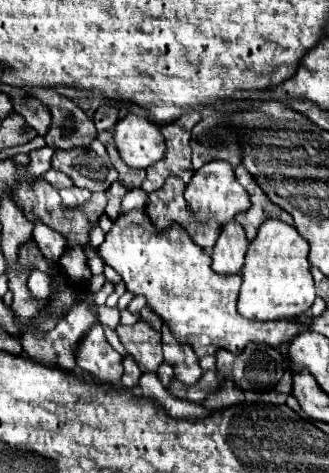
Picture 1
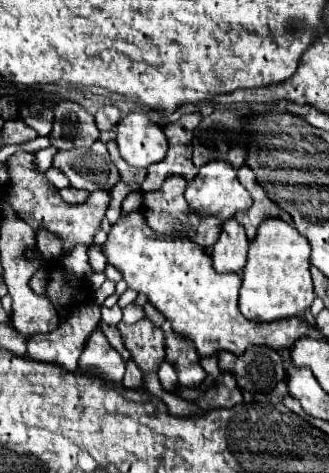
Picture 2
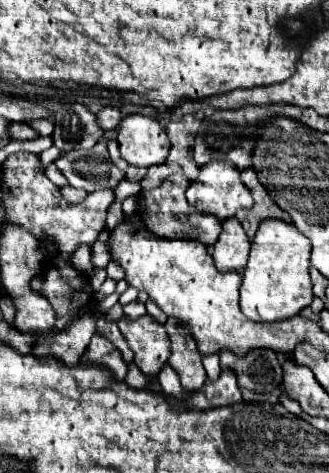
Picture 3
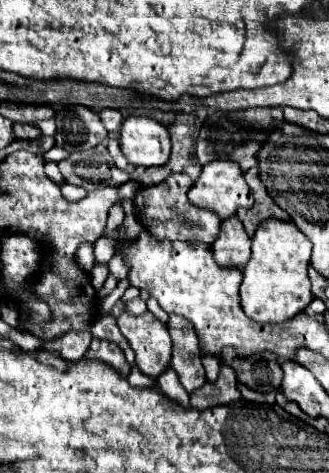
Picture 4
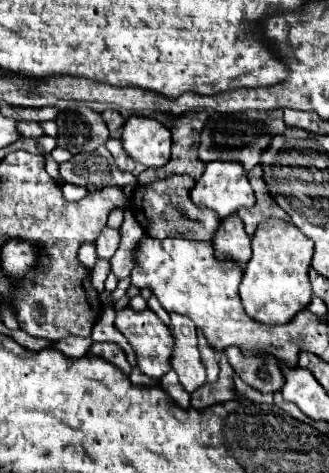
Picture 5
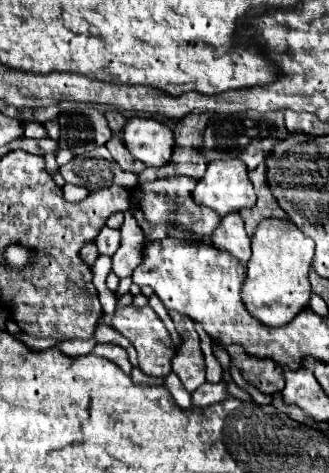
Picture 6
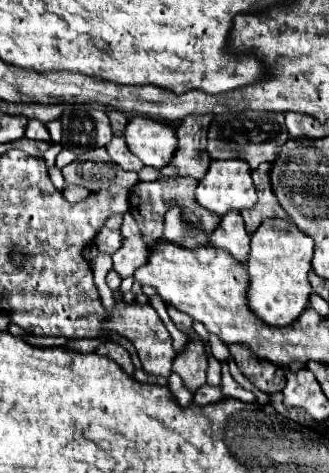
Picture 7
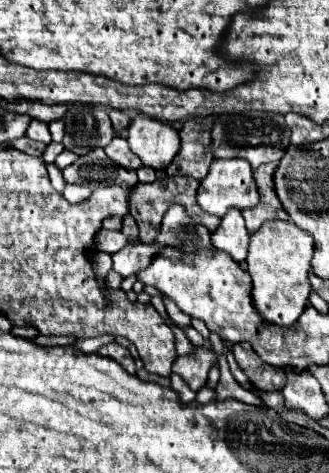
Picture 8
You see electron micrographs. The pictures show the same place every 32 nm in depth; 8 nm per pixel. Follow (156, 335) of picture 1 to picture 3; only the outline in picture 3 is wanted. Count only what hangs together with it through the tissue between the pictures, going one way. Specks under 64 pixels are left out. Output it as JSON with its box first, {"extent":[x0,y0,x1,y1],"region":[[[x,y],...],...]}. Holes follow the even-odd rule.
{"extent":[120,314,168,376],"region":[[[148,314],[136,320],[122,316],[120,332],[136,354],[134,364],[146,376],[156,376],[168,362],[168,334],[164,332],[164,326]]]}

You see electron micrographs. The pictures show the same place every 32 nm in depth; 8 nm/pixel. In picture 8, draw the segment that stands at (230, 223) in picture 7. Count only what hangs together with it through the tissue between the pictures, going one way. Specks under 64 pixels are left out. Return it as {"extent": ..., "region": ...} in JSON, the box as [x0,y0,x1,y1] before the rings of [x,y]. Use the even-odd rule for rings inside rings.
{"extent":[212,208,250,262],"region":[[[232,208],[232,212],[228,212],[222,218],[220,228],[216,232],[212,232],[214,248],[226,252],[236,262],[246,260],[248,240],[250,240],[250,236],[248,236],[248,230],[246,230],[246,224],[244,224],[244,216],[236,208]]]}

